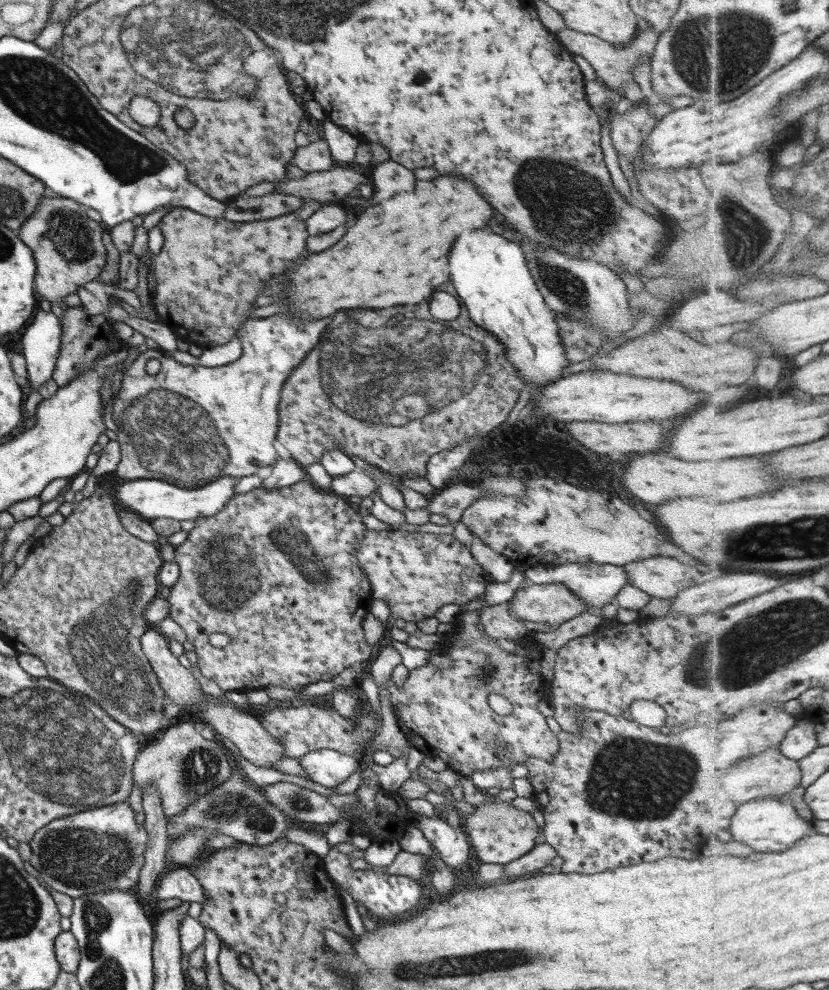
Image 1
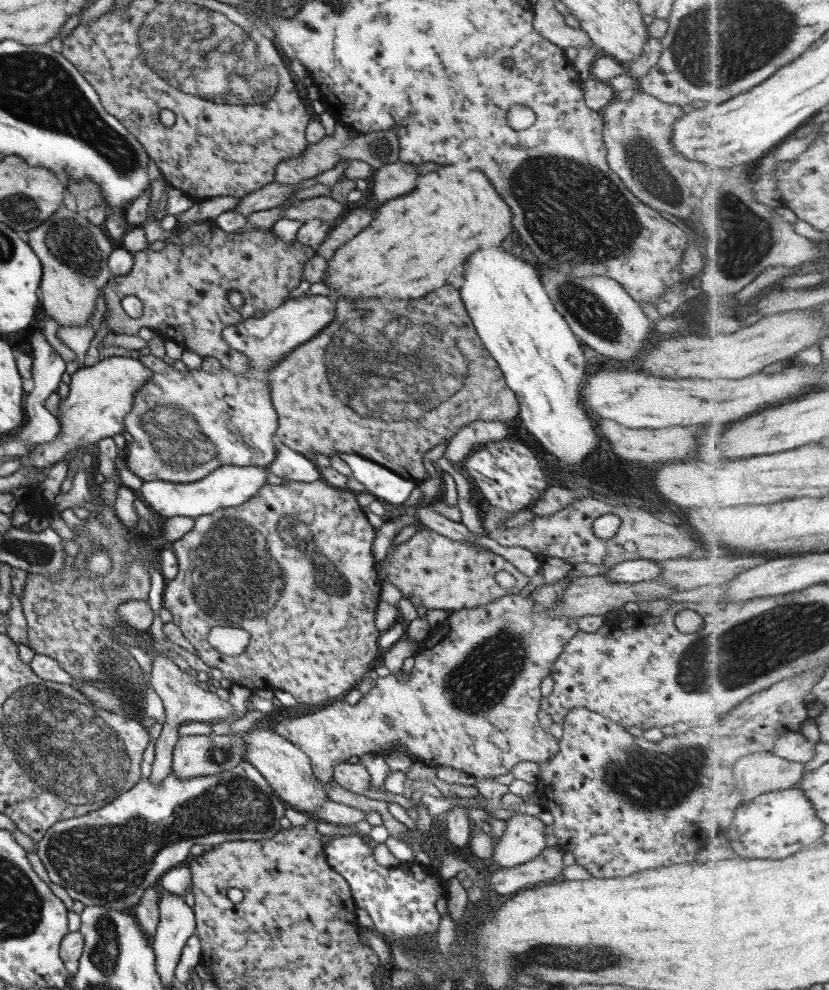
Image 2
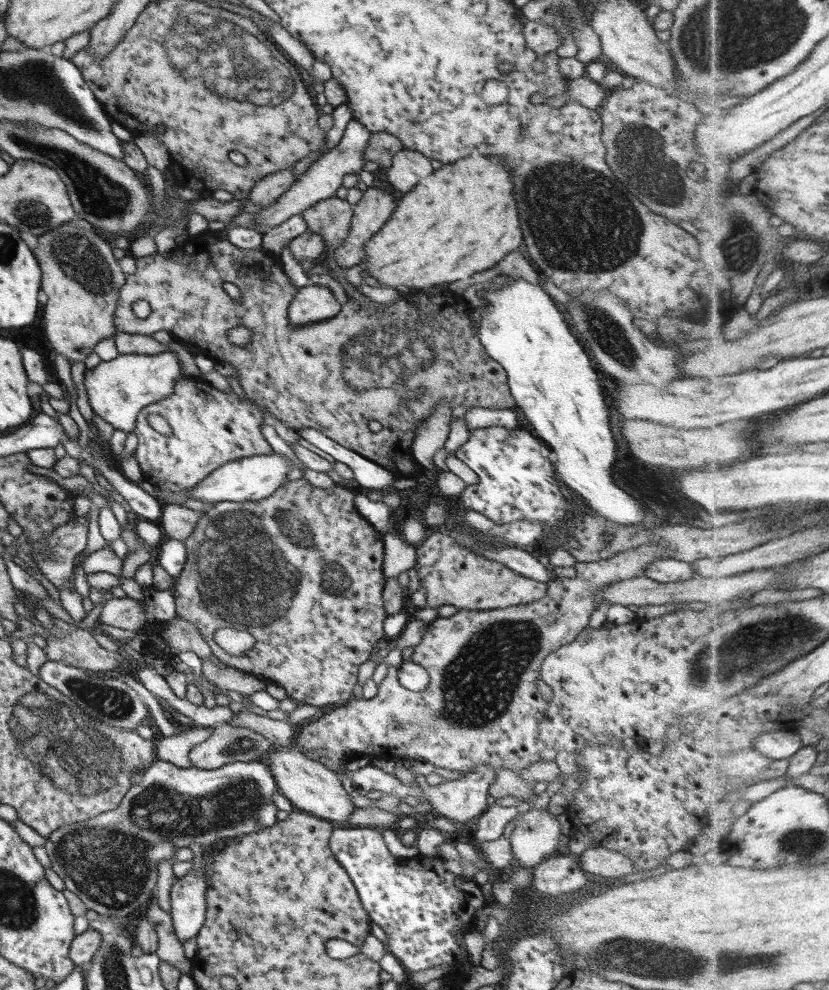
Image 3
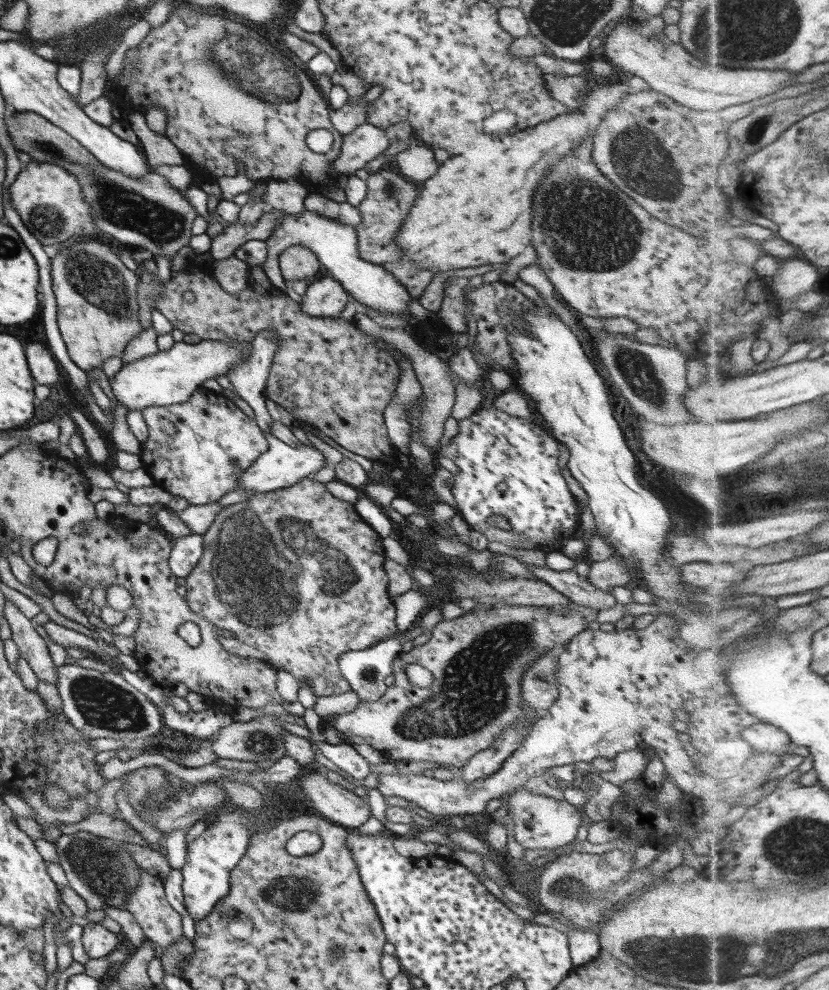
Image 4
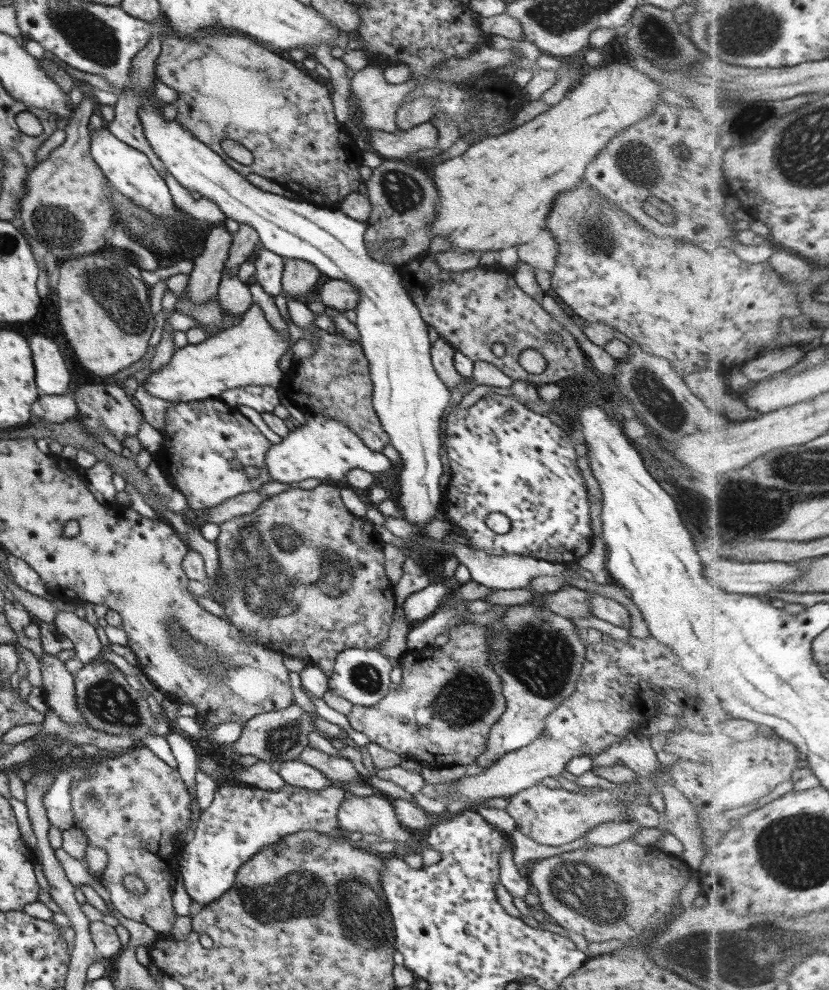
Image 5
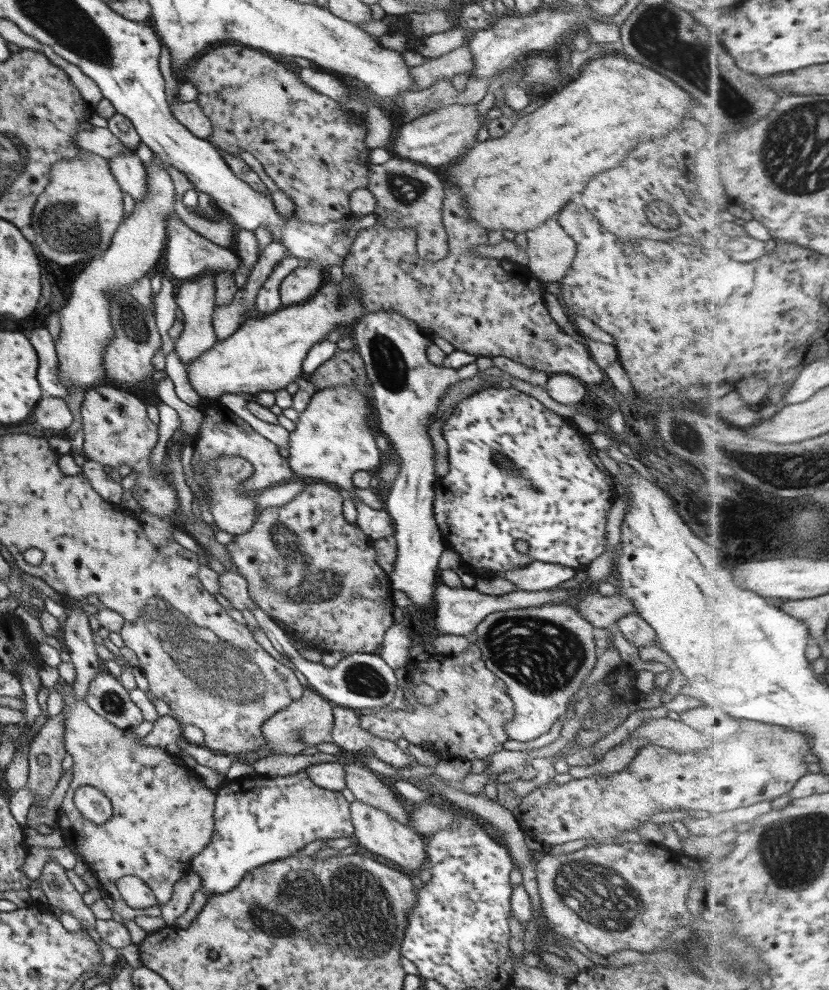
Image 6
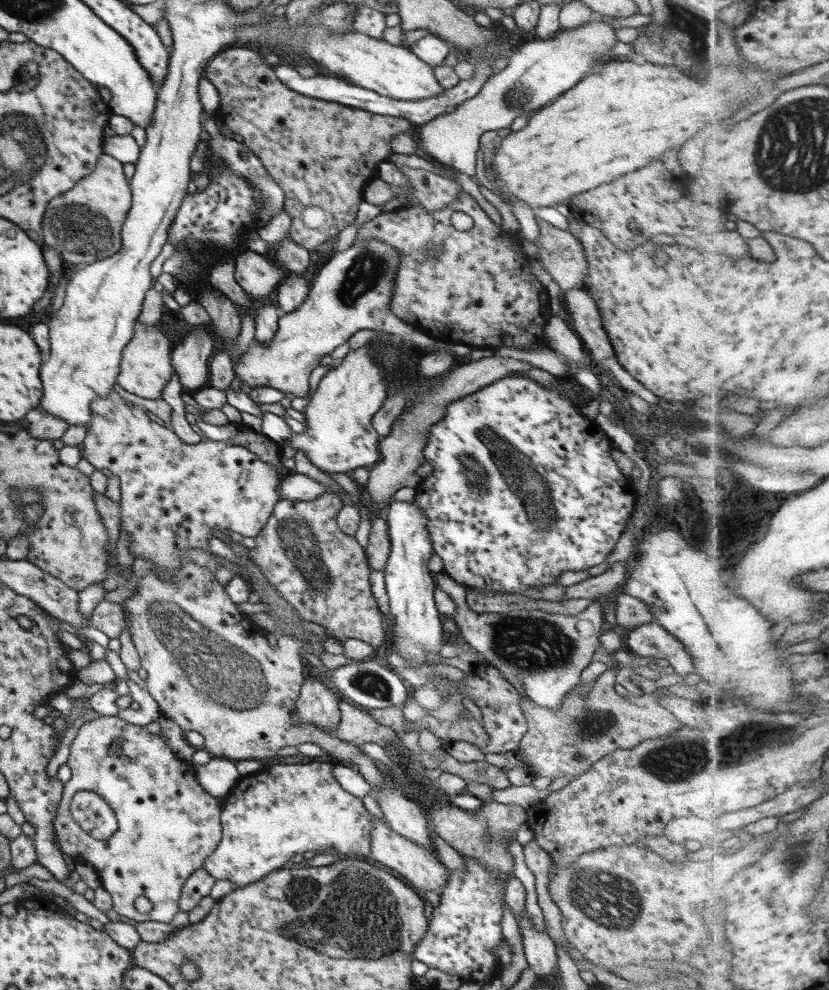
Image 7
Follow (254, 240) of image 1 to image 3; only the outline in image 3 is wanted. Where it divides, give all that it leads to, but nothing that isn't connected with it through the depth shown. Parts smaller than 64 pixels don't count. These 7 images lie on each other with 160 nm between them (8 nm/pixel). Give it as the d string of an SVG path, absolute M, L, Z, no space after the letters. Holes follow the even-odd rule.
M216 226L211 230L202 233L201 235L189 236L177 248L174 249L173 257L162 257L155 253L147 257L136 257L136 271L128 274L126 281L122 284L119 290L119 299L114 313L114 324L118 333L130 333L150 335L160 330L167 330L174 340L182 342L185 345L196 347L202 354L210 357L214 361L222 361L227 365L232 365L238 371L238 380L241 387L252 401L261 406L265 406L280 422L283 422L296 432L300 429L316 429L322 432L324 436L331 438L334 442L341 444L344 448L352 450L383 466L386 470L399 472L402 478L411 478L418 474L418 463L411 453L411 444L417 431L417 422L423 421L428 414L434 410L434 406L438 403L450 403L452 408L463 404L470 410L474 407L484 407L493 409L514 409L516 408L515 400L507 383L506 371L503 366L496 363L492 358L485 353L485 348L482 346L480 339L477 336L478 330L472 320L472 308L463 299L462 295L457 295L446 290L436 290L435 288L426 288L426 290L418 290L418 292L410 292L410 294L402 294L399 292L394 303L382 304L384 310L375 310L374 307L370 309L368 306L358 304L355 299L348 298L348 301L342 305L340 312L329 318L328 320L310 323L306 328L293 327L288 318L288 307L291 300L299 290L294 286L288 275L284 272L280 258L268 253L264 248L251 248L244 250L234 246L227 239L222 239L216 234ZM229 282L236 285L241 292L240 302L233 300L226 294L223 284ZM138 300L147 300L151 306L151 313L145 319L138 318L132 313L132 304ZM247 325L251 330L252 336L251 344L238 346L228 340L227 332L235 326Z

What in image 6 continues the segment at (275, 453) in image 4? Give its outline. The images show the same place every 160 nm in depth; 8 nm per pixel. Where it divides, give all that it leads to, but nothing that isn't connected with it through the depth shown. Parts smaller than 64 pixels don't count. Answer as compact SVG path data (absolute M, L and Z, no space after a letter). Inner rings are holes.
M336 385L334 388L316 391L309 400L307 407L299 413L296 429L289 433L289 460L294 471L294 479L303 481L317 481L338 486L348 492L353 500L360 500L353 488L353 476L359 470L374 472L382 462L380 450L376 445L374 433L369 427L371 406L364 393L354 387Z

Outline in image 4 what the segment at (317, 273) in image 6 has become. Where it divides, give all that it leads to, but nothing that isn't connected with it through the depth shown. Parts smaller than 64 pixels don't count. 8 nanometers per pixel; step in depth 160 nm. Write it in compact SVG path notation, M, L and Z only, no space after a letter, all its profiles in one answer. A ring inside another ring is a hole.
M295 244L279 256L279 269L285 281L298 281L314 276L322 266L318 257L302 244Z

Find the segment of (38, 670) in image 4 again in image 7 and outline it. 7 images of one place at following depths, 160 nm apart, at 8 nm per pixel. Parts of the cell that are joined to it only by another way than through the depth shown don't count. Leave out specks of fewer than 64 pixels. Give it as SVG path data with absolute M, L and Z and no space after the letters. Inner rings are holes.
M99 716L87 720L70 745L67 764L72 776L65 782L53 822L61 853L76 863L90 863L99 870L102 887L110 893L113 909L118 914L133 922L172 922L174 914L179 911L183 884L193 872L203 868L204 861L222 838L221 808L217 797L206 792L196 780L195 765L180 760L159 735L150 734L146 727L130 724L118 716ZM81 790L99 794L112 807L118 830L110 838L103 841L92 838L73 819L69 804L74 794ZM138 896L146 896L152 902L152 911L148 915L142 915L134 907L134 900Z

